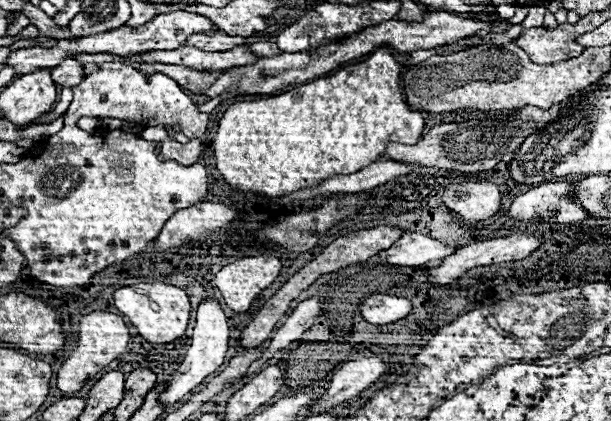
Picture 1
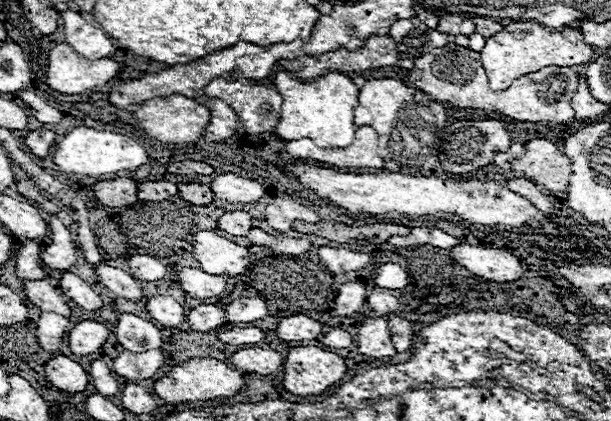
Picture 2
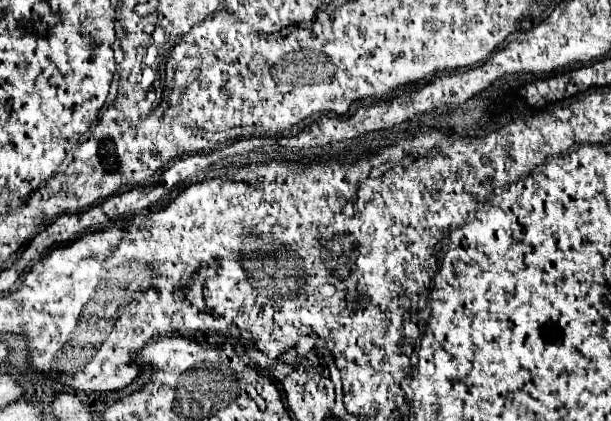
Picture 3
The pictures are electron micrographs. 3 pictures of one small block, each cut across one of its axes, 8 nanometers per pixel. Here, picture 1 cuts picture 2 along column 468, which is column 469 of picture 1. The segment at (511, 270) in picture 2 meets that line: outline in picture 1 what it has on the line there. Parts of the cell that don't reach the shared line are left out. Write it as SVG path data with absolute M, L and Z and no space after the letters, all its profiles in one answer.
M520 232L512 234L510 238L494 238L494 240L486 240L486 242L468 244L464 248L458 248L448 258L444 258L438 268L432 268L430 274L428 274L428 284L430 286L446 286L446 284L458 280L460 276L464 276L464 272L468 272L470 268L480 268L480 266L486 266L486 264L502 264L502 262L522 260L528 254L532 254L538 248L538 244L542 244L540 236L528 236L528 234L520 234Z

